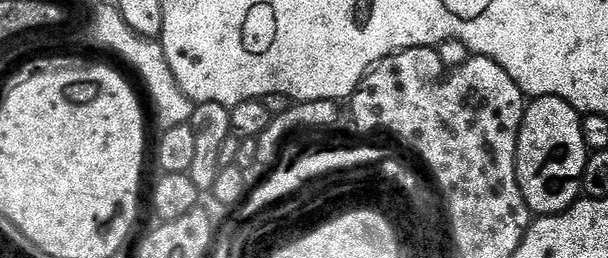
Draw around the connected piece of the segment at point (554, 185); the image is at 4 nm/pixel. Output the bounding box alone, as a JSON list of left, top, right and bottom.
[516,96,589,217]

